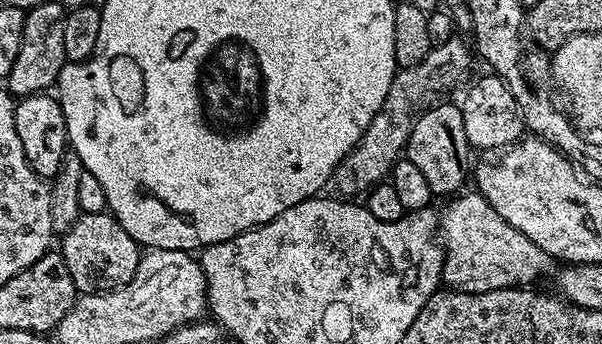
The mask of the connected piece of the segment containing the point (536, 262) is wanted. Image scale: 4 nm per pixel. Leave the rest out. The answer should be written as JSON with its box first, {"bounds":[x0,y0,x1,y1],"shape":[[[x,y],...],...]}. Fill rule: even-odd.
{"bounds":[438,192,550,293],"shape":[[[468,192],[453,196],[438,217],[438,237],[444,251],[443,284],[457,293],[531,286],[531,281],[542,276],[550,264],[548,254],[526,239],[522,231],[510,227],[480,192]]]}

